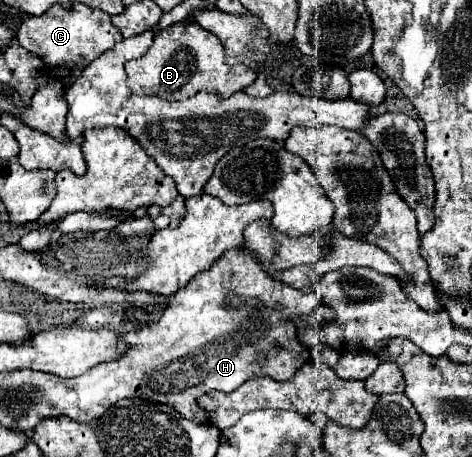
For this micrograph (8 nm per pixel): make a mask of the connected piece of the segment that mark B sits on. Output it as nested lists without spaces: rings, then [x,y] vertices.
[[[194,20],[176,22],[160,30],[152,48],[136,60],[126,62],[128,86],[142,96],[162,96],[166,100],[184,100],[200,90],[216,92],[224,98],[244,90],[256,80],[256,72],[246,66],[228,66],[222,44],[214,34],[200,28]]]

